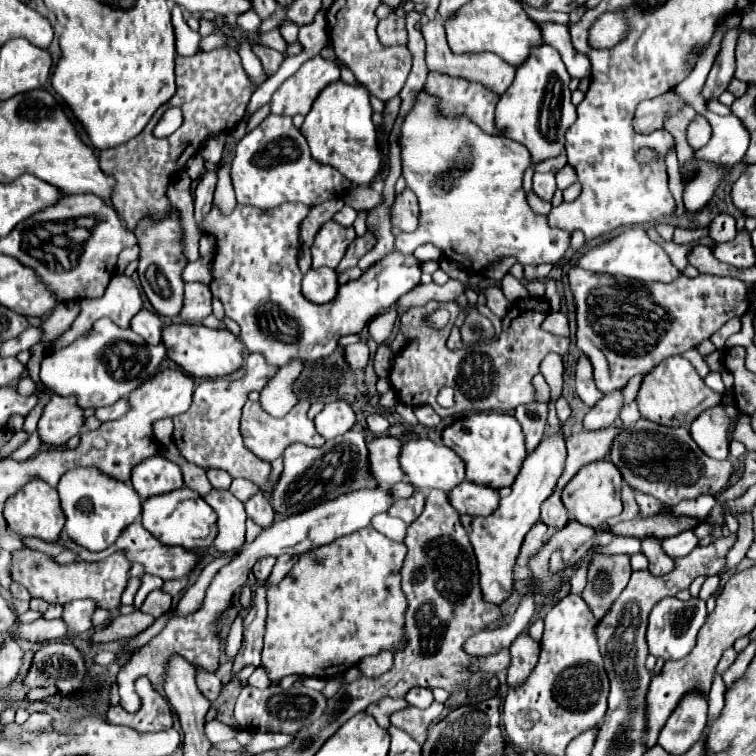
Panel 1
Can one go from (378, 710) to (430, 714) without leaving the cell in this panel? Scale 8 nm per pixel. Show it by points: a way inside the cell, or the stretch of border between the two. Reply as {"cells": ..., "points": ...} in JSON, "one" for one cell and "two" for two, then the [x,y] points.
{"cells":"two","points":[[389,725],[390,716],[394,712],[404,711],[406,708],[408,708],[409,705]]}

